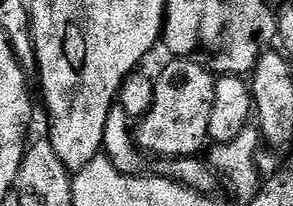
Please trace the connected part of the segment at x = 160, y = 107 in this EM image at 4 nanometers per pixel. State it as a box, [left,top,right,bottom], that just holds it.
[137,58,215,159]

